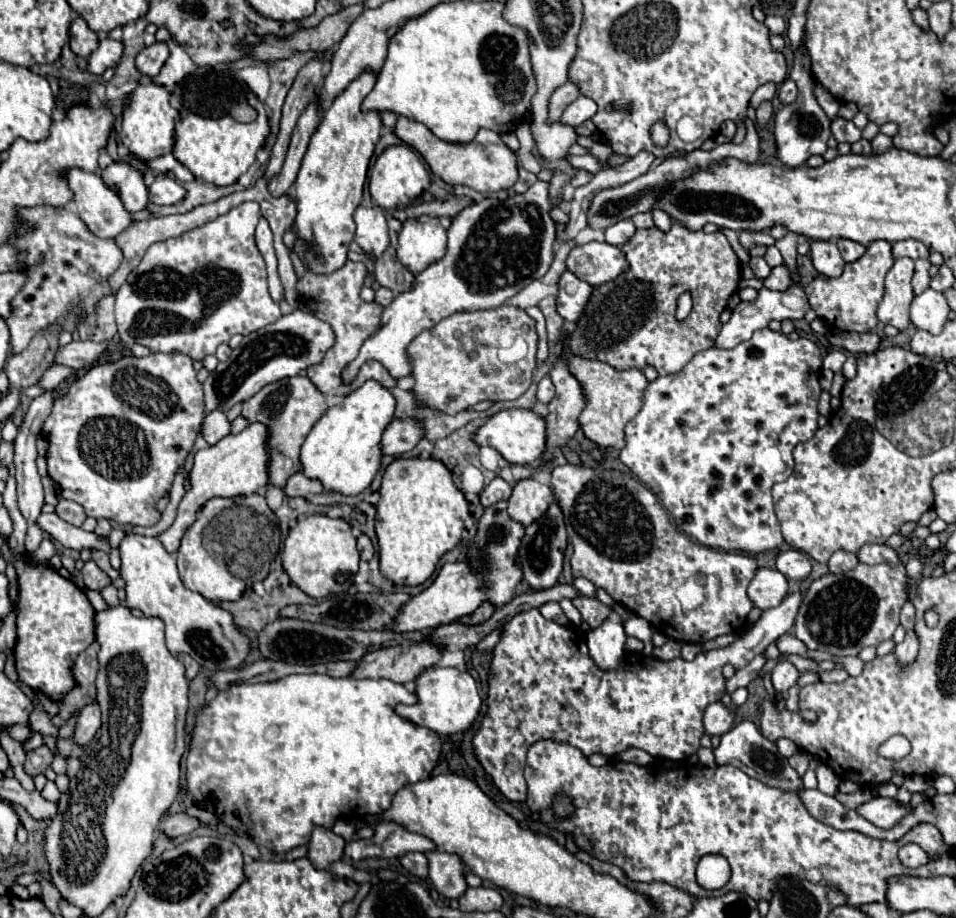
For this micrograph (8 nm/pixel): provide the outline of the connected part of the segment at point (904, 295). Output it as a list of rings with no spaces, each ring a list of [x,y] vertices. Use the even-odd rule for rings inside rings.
[[[898,258],[886,274],[886,294],[878,306],[878,320],[884,324],[892,324],[898,330],[906,330],[910,326],[908,306],[914,298],[910,286],[912,274],[914,274],[912,258]]]

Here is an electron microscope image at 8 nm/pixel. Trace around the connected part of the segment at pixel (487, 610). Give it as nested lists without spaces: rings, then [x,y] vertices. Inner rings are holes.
[[[482,602],[472,614],[468,614],[468,616],[462,616],[462,618],[458,618],[456,622],[460,622],[460,624],[466,624],[466,626],[474,626],[474,624],[482,624],[484,620],[488,620],[490,616],[492,616],[492,612],[494,612],[494,604],[490,604],[490,602]]]

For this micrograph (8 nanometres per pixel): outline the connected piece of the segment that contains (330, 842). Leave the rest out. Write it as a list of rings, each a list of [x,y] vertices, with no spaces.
[[[314,828],[308,844],[308,860],[314,864],[316,870],[328,870],[332,862],[342,860],[344,846],[344,838],[336,836],[332,830]]]

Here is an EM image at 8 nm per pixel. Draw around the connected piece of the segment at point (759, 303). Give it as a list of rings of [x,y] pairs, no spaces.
[[[800,284],[796,286],[790,286],[788,290],[784,292],[772,292],[768,288],[760,288],[758,290],[758,298],[752,300],[752,302],[740,302],[734,312],[732,312],[732,318],[728,324],[722,326],[718,338],[716,338],[716,348],[734,348],[738,346],[740,342],[744,340],[750,340],[750,336],[760,330],[760,328],[766,328],[770,320],[802,320],[804,314],[810,310],[810,302],[806,298],[806,292]]]

